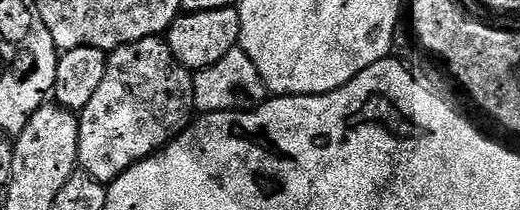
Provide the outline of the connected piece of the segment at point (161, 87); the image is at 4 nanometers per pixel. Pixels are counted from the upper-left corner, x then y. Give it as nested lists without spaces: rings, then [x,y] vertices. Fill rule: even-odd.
[[[145,36],[131,44],[115,48],[106,61],[104,82],[96,89],[96,95],[80,113],[78,129],[78,163],[81,171],[87,172],[102,184],[109,186],[112,181],[129,170],[133,164],[139,164],[166,147],[191,123],[194,107],[194,77],[191,69],[185,68],[172,54],[165,39]]]

